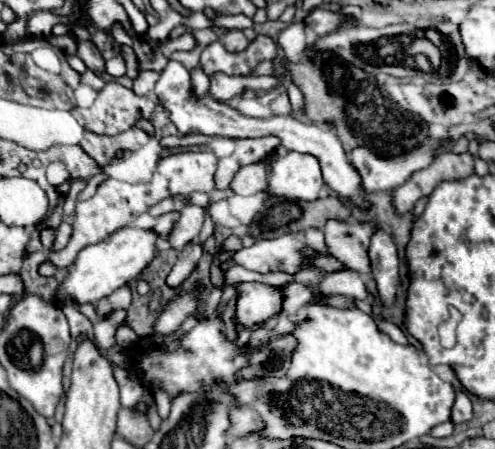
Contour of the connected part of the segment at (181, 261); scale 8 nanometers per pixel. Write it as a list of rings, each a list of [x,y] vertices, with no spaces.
[[[188,242],[188,246],[184,246],[184,248],[180,250],[178,262],[176,262],[176,266],[172,268],[172,272],[170,272],[168,280],[166,280],[168,286],[180,288],[180,286],[186,282],[186,278],[190,276],[190,272],[196,268],[202,252],[204,252],[204,246],[200,246],[200,244],[196,244],[196,242]]]

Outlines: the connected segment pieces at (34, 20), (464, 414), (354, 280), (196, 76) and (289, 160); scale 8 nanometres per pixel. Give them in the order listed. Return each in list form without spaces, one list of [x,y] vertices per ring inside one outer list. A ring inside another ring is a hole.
[[[46,10],[44,12],[34,12],[26,24],[26,36],[30,34],[30,38],[48,38],[48,34],[52,32],[52,26],[58,24],[58,22],[66,22],[70,24],[72,16],[76,14],[70,14],[70,16],[56,16],[56,14],[48,14]]]
[[[458,390],[456,392],[456,400],[454,400],[454,406],[452,406],[452,422],[454,424],[460,424],[460,422],[466,422],[472,418],[472,404],[470,404],[470,398],[466,392]]]
[[[342,270],[326,274],[320,282],[320,292],[324,294],[344,294],[350,298],[366,300],[366,286],[358,272],[354,270]]]
[[[196,66],[196,68],[190,70],[190,80],[192,80],[194,92],[196,92],[198,96],[206,96],[208,86],[210,86],[210,80],[208,80],[208,76],[204,74],[204,70],[200,70],[200,66]]]
[[[282,150],[278,162],[268,172],[268,194],[296,198],[296,200],[316,200],[324,180],[320,176],[320,162],[312,154],[300,154],[292,150]]]

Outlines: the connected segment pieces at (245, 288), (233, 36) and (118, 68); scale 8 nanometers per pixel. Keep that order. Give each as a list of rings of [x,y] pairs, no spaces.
[[[242,282],[238,290],[236,324],[238,326],[260,326],[272,314],[280,312],[282,294],[278,288],[258,282]]]
[[[230,30],[228,34],[224,34],[222,38],[220,38],[220,42],[224,44],[224,48],[228,50],[228,52],[242,52],[250,42],[248,42],[248,38],[240,32],[240,30]]]
[[[116,56],[116,58],[108,60],[108,62],[106,62],[106,70],[108,70],[108,74],[114,76],[114,78],[124,76],[124,74],[126,74],[126,62],[124,62],[124,58],[122,58],[122,56]]]

